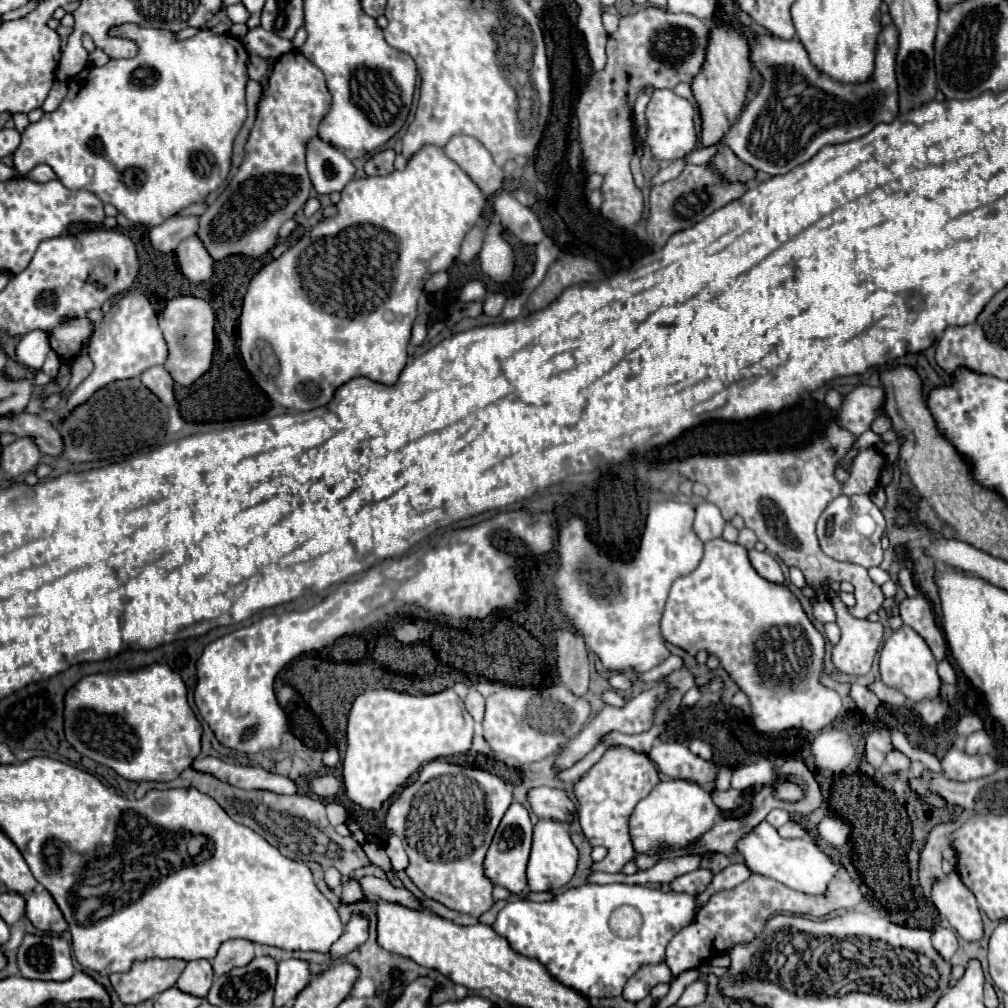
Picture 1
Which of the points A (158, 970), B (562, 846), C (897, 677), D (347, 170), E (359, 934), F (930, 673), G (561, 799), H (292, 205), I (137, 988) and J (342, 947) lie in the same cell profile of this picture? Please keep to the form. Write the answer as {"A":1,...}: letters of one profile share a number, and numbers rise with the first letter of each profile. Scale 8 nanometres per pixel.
{"A":1,"B":2,"C":3,"D":4,"E":5,"F":3,"G":6,"H":7,"I":1,"J":5}

